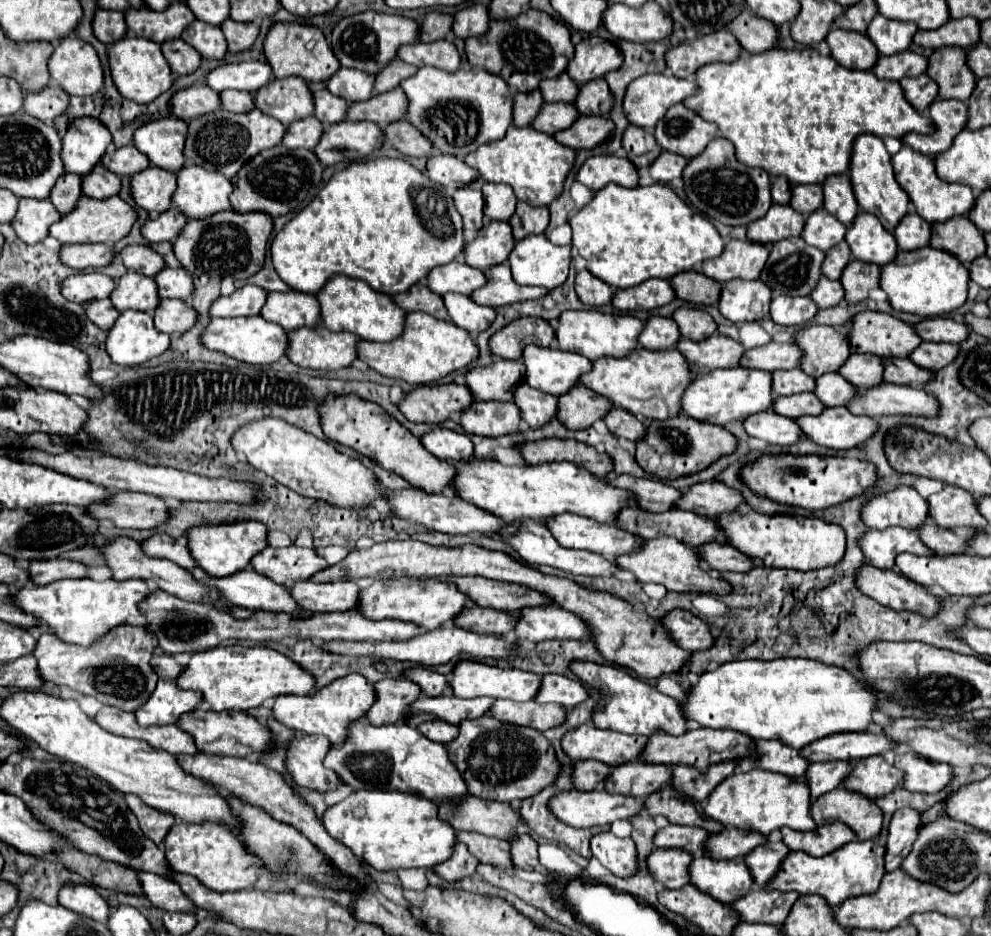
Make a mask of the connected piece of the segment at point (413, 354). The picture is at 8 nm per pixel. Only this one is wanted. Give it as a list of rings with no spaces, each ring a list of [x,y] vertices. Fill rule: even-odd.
[[[411,312],[405,316],[405,330],[391,342],[367,342],[357,344],[357,358],[381,376],[403,380],[409,384],[433,384],[453,370],[467,368],[479,350],[475,340],[463,328],[453,322],[437,320],[425,312]]]

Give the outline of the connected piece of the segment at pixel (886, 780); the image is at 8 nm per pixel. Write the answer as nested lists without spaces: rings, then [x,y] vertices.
[[[883,756],[863,758],[859,762],[851,762],[851,766],[853,766],[853,774],[843,782],[843,786],[857,790],[871,800],[891,794],[903,782],[903,772],[887,764]]]

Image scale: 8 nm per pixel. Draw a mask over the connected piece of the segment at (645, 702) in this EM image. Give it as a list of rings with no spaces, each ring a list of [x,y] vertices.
[[[579,661],[579,680],[587,686],[597,687],[607,699],[601,712],[593,714],[593,724],[597,728],[607,728],[623,734],[641,734],[651,736],[657,730],[663,730],[671,736],[681,736],[687,732],[687,718],[679,712],[679,702],[671,696],[661,694],[655,686],[643,682],[641,678],[629,676],[621,668],[605,666],[593,662]]]

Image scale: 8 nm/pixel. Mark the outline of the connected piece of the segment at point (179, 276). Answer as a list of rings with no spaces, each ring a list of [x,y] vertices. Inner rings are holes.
[[[163,268],[163,272],[159,272],[159,276],[155,276],[155,280],[159,286],[161,298],[187,300],[193,292],[193,282],[185,274],[183,268]]]

